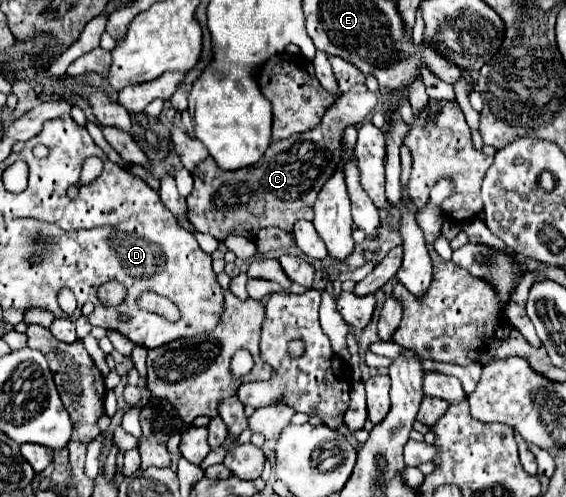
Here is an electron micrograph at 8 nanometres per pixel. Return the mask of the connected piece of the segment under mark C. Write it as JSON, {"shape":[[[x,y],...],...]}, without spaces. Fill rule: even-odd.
{"shape":[[[357,83],[325,111],[315,129],[271,143],[263,157],[251,167],[223,171],[207,157],[193,173],[195,189],[187,197],[189,221],[197,231],[209,233],[217,241],[223,241],[227,235],[253,237],[263,227],[281,227],[291,233],[297,219],[311,221],[315,197],[341,161],[343,129],[351,123],[361,123],[375,107],[377,95],[363,83]]]}

